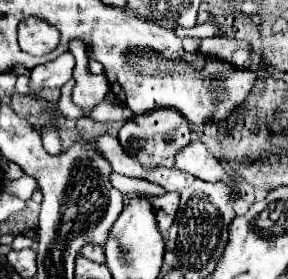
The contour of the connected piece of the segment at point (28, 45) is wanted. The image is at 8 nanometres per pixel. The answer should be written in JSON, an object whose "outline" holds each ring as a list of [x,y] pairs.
{"outline":[[[26,18],[18,28],[18,42],[26,54],[44,56],[56,48],[56,44],[60,42],[60,34],[54,26],[38,18]]]}

